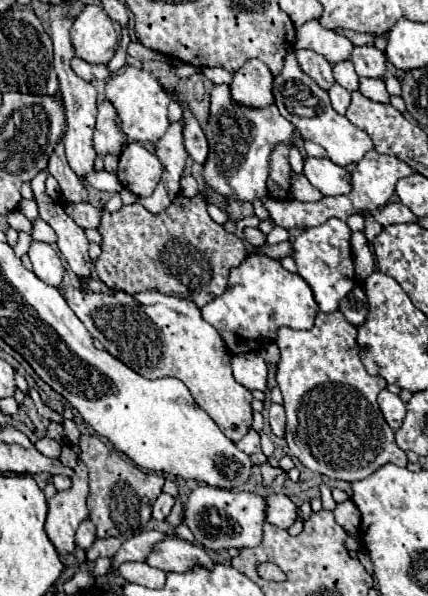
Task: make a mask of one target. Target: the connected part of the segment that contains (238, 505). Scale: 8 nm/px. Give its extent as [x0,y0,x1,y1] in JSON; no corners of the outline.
[184,486,266,550]

